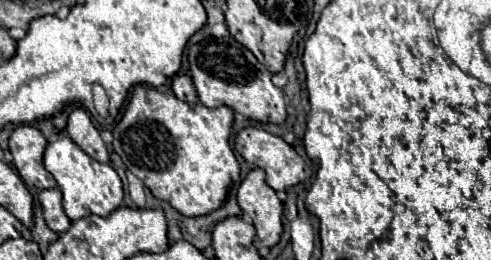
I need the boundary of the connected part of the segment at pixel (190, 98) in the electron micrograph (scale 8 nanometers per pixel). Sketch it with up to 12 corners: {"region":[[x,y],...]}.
{"region":[[186,74],[172,78],[172,90],[178,100],[198,104],[192,78]]}

